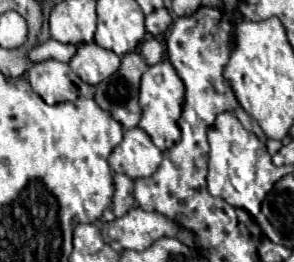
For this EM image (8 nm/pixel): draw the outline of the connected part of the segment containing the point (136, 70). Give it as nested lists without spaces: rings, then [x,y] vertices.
[[[130,52],[122,58],[120,70],[96,86],[94,100],[100,104],[100,108],[108,110],[124,128],[138,126],[138,86],[146,68],[146,60],[138,52]]]

